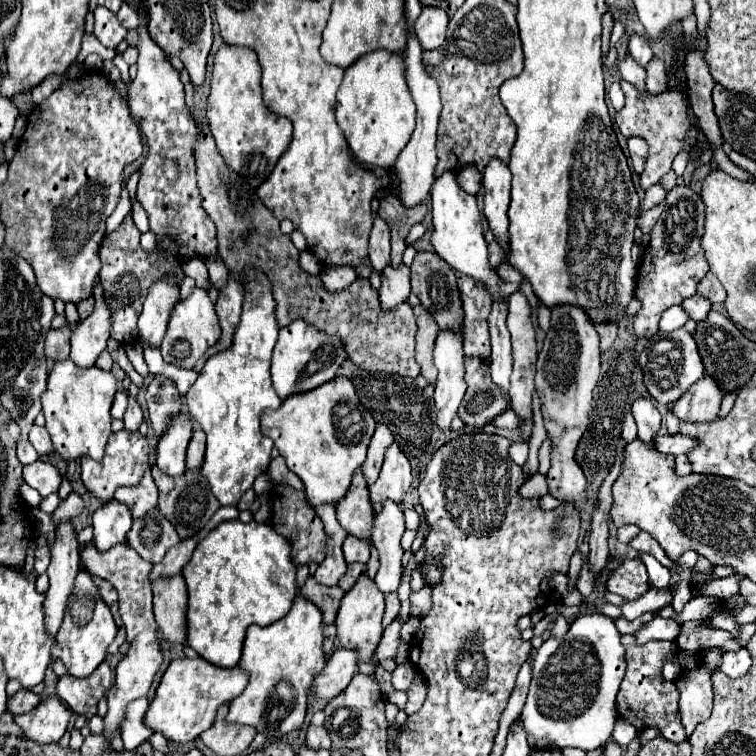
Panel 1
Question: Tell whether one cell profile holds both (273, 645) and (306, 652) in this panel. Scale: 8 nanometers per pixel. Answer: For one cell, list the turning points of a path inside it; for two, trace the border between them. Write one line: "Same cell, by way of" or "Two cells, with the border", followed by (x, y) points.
Same cell, by way of (290, 649)

